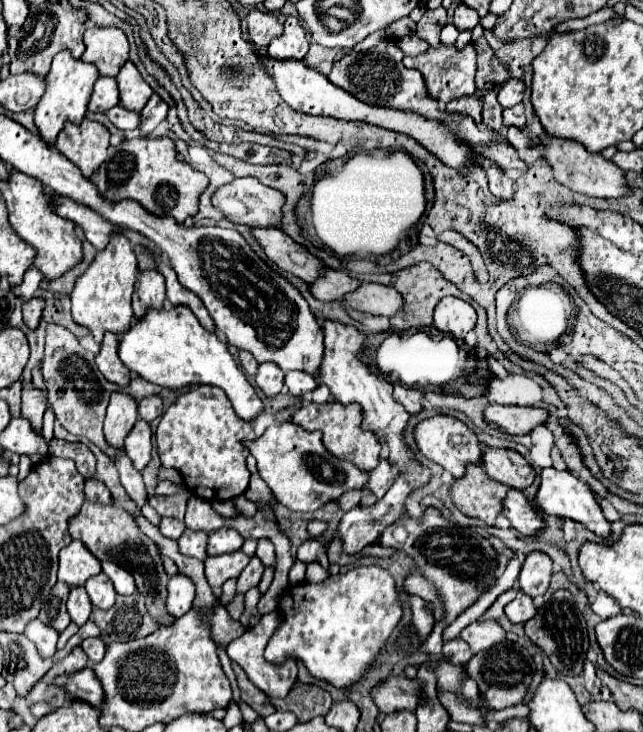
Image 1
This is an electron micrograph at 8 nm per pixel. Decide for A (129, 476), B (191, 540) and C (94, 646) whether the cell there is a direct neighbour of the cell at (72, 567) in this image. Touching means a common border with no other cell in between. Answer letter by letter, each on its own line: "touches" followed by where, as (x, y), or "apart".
A: apart
B: apart
C: apart

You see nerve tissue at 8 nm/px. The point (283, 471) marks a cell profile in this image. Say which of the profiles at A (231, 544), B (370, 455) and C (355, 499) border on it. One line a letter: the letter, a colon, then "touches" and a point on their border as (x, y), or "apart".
A: apart
B: touches (327, 449)
C: touches (349, 490)

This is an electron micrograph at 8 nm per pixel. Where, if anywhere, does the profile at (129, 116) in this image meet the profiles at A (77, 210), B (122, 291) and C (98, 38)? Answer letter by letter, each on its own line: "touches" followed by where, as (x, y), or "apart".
A: apart
B: apart
C: apart

